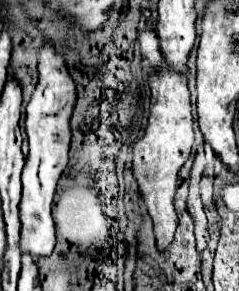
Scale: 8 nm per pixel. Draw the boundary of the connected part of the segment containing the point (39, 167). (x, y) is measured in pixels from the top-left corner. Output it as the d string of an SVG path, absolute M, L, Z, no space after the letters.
M43 43L39 57L39 85L27 105L25 131L29 137L29 157L23 169L23 193L19 203L19 249L31 255L49 255L55 247L55 223L51 217L51 201L55 195L57 181L67 167L67 153L71 141L69 117L75 103L75 85L69 77L63 57L51 43Z

